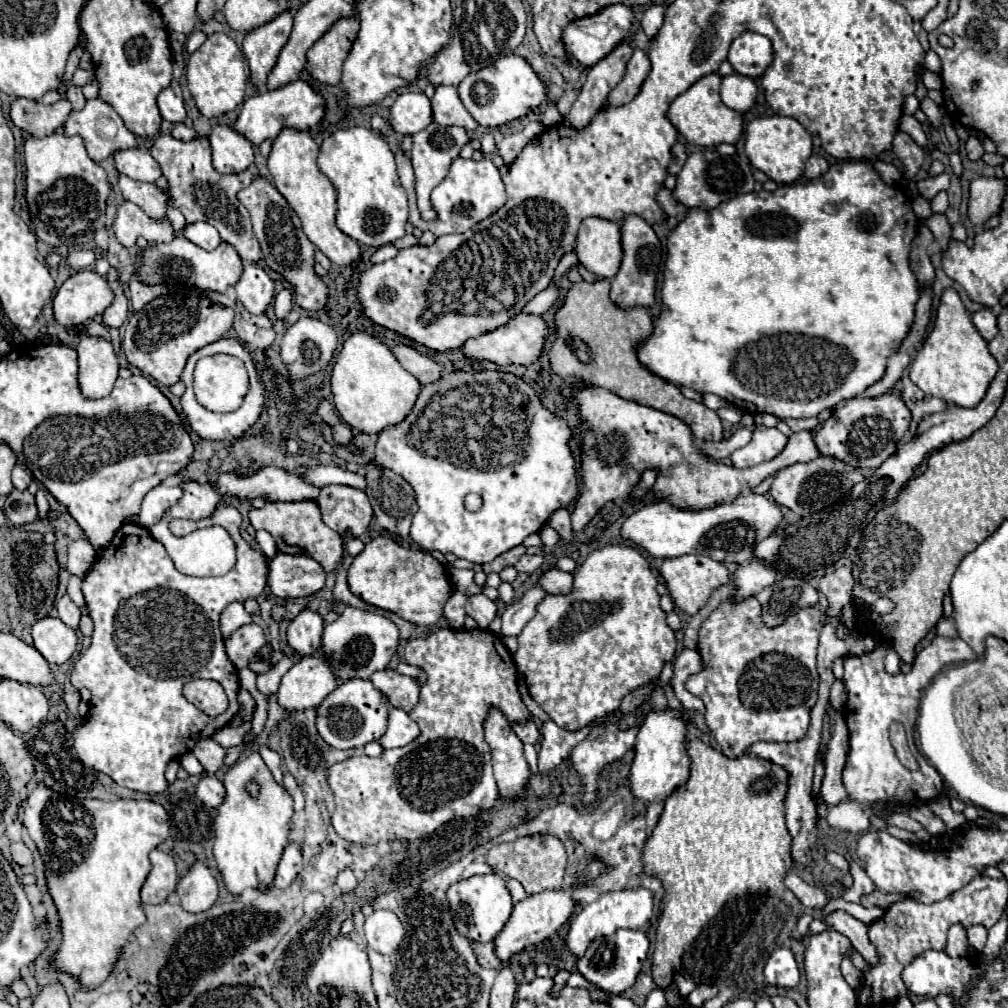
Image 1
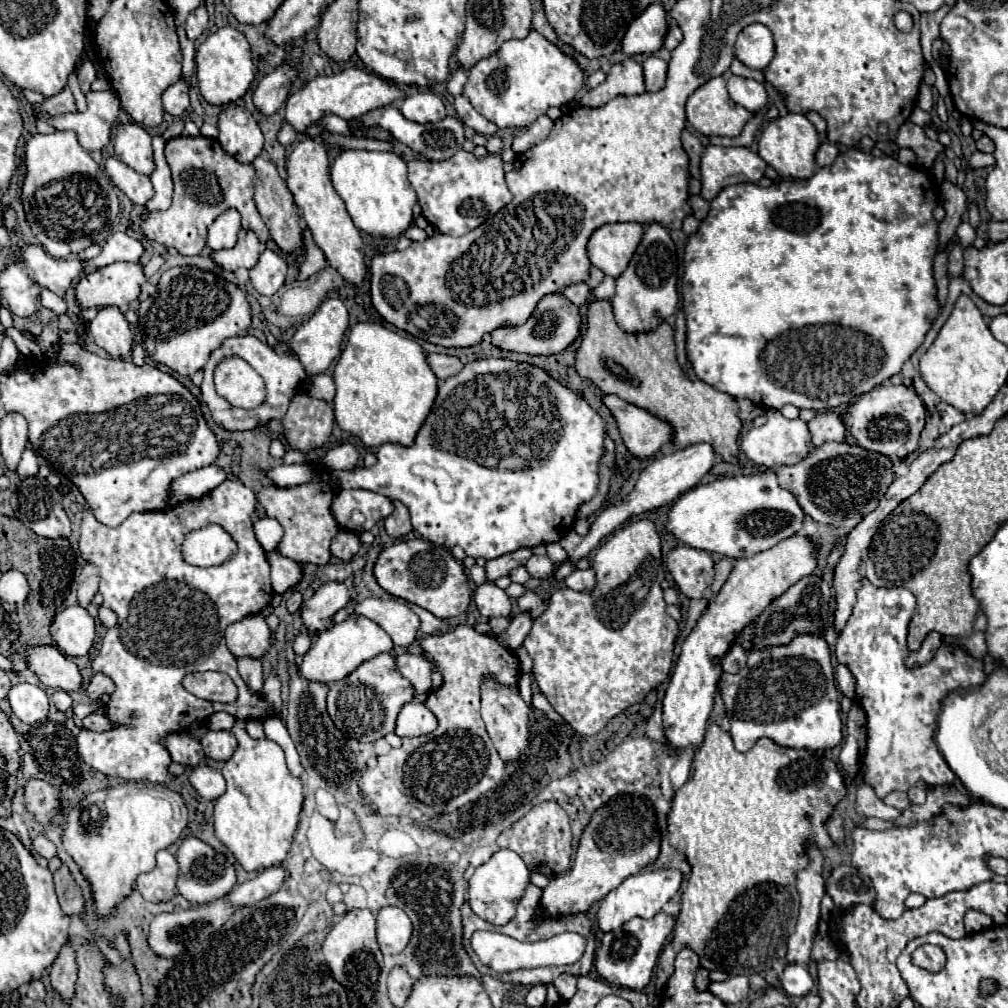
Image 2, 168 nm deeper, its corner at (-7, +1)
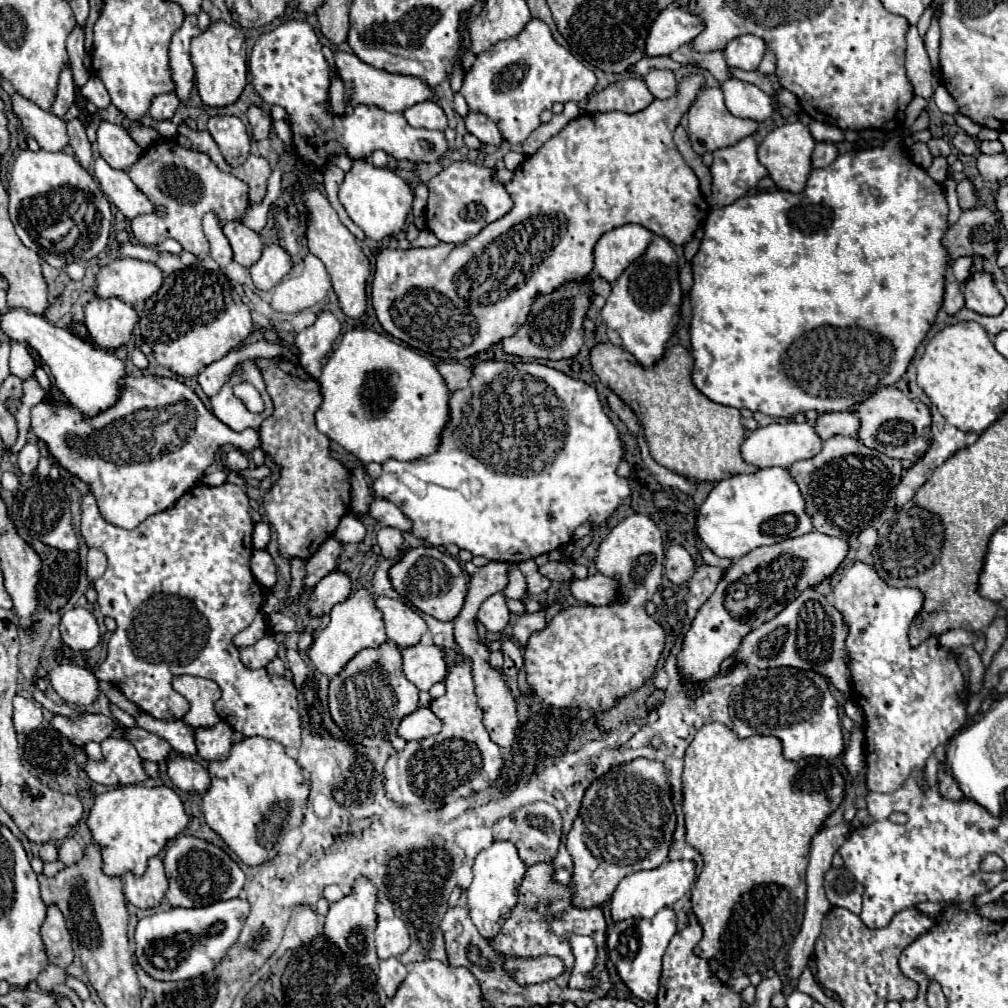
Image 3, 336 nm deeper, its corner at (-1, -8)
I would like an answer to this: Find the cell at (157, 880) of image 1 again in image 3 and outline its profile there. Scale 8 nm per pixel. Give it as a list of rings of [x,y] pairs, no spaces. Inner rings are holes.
[[[159,857],[149,859],[149,867],[147,867],[145,875],[141,875],[141,877],[125,875],[123,883],[125,883],[127,901],[139,909],[157,907],[161,903],[161,899],[165,897],[165,891],[169,887],[165,867],[163,867],[163,861]]]

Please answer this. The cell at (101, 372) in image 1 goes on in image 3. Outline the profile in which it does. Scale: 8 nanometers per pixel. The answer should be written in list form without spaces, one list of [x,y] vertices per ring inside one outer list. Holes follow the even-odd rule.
[[[93,299],[85,305],[85,325],[89,329],[89,335],[93,339],[93,343],[101,349],[119,349],[123,345],[129,343],[131,339],[131,331],[135,327],[135,323],[139,321],[137,311],[131,305],[121,303],[119,299]]]

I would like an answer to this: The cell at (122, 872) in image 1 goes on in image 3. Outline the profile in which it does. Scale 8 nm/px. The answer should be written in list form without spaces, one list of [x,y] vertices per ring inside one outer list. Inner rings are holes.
[[[125,785],[105,791],[95,797],[87,815],[87,829],[93,845],[101,849],[103,873],[123,877],[125,873],[143,875],[147,861],[163,851],[163,847],[175,839],[189,819],[183,811],[183,803],[169,787],[143,787]]]

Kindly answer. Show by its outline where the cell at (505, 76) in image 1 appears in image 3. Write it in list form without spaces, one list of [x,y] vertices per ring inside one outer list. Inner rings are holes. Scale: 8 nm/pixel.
[[[531,19],[525,29],[507,41],[495,43],[477,55],[471,71],[465,75],[461,95],[475,113],[493,119],[509,143],[523,143],[537,127],[539,115],[553,103],[583,101],[593,91],[597,79],[565,47],[561,47],[543,21]]]

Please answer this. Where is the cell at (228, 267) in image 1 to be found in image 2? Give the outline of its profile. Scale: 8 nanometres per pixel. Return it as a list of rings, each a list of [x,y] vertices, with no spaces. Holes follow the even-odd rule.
[[[241,230],[239,240],[231,250],[219,250],[211,258],[221,264],[225,270],[237,270],[237,268],[253,268],[259,260],[263,244],[259,242],[257,234],[251,230]]]

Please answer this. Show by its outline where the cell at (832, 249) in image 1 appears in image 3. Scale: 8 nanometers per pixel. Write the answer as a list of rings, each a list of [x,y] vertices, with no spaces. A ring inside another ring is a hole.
[[[893,133],[895,137],[891,139],[891,143],[885,143],[883,147],[879,149],[869,149],[869,151],[857,151],[857,153],[843,153],[839,155],[829,167],[825,169],[813,169],[811,175],[809,175],[809,181],[807,181],[807,187],[801,191],[801,193],[791,193],[791,191],[781,191],[781,189],[775,189],[775,191],[763,191],[763,193],[757,193],[753,197],[745,195],[737,201],[733,201],[731,205],[727,207],[721,207],[717,211],[711,211],[707,221],[705,221],[705,235],[703,235],[703,241],[701,241],[701,247],[697,251],[697,255],[693,257],[691,265],[693,265],[693,287],[691,287],[691,307],[693,307],[693,319],[691,319],[691,327],[689,327],[689,335],[691,335],[691,355],[693,355],[693,383],[695,387],[705,395],[709,397],[711,401],[719,403],[719,405],[729,405],[729,407],[735,407],[735,409],[751,409],[751,411],[761,411],[765,415],[771,415],[771,417],[791,417],[795,413],[805,413],[805,411],[817,411],[817,413],[831,413],[831,411],[847,411],[851,409],[853,405],[857,403],[863,403],[867,399],[869,393],[875,393],[887,385],[895,385],[899,381],[899,377],[907,371],[907,365],[911,361],[911,357],[915,355],[915,349],[917,345],[925,339],[931,323],[933,323],[933,317],[937,315],[941,303],[943,303],[943,285],[945,285],[945,271],[947,271],[947,251],[943,249],[941,245],[941,239],[943,239],[943,233],[947,231],[947,213],[949,213],[949,207],[947,207],[947,201],[945,201],[945,195],[943,195],[943,189],[941,185],[937,185],[927,173],[925,169],[917,167],[915,163],[909,161],[909,157],[905,153],[899,151],[897,143],[899,143],[899,133]]]

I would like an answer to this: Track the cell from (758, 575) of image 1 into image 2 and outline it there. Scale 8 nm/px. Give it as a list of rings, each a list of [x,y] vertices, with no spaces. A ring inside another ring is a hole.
[[[793,534],[769,550],[763,550],[751,558],[739,558],[731,570],[727,582],[721,586],[719,594],[711,600],[707,610],[699,616],[693,632],[685,638],[681,646],[679,660],[675,664],[665,700],[663,700],[663,726],[669,748],[695,746],[703,742],[709,712],[713,708],[713,698],[717,692],[717,682],[723,674],[721,660],[733,642],[739,638],[745,626],[757,620],[757,616],[783,594],[789,586],[801,578],[813,574],[819,566],[817,562],[819,546],[801,534]]]

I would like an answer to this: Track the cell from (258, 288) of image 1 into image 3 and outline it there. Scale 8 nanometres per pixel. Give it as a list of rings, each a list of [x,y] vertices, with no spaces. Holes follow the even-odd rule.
[[[269,245],[263,249],[261,259],[251,265],[251,279],[259,291],[269,291],[275,287],[289,271],[293,263],[289,253],[279,245]]]

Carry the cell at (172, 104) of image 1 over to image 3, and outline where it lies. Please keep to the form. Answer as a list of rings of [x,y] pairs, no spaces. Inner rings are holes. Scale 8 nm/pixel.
[[[169,93],[169,95],[159,95],[157,99],[153,99],[151,103],[151,109],[149,109],[149,115],[157,121],[163,121],[163,119],[171,119],[175,115],[179,107],[179,97],[175,93]]]

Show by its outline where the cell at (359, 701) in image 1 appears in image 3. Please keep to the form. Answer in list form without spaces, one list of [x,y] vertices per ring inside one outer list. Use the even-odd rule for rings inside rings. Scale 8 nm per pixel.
[[[393,643],[355,655],[329,683],[329,713],[351,743],[377,747],[395,735],[399,721],[419,707],[419,691],[401,671],[401,651]]]

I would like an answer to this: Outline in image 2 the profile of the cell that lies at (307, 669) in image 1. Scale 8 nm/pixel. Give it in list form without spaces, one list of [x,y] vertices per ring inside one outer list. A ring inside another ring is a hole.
[[[349,612],[343,622],[333,624],[327,630],[317,634],[317,640],[311,644],[311,650],[305,654],[301,662],[301,672],[305,678],[313,682],[329,684],[329,682],[343,680],[365,660],[391,650],[393,650],[393,642],[377,622],[371,622],[371,618],[363,618],[363,616],[357,616],[355,612]]]

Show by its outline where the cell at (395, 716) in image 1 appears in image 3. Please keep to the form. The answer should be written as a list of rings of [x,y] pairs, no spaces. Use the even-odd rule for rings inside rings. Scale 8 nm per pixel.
[[[417,709],[401,719],[397,735],[403,737],[405,741],[419,741],[419,739],[435,735],[439,731],[441,731],[441,721],[433,715],[433,711]]]

